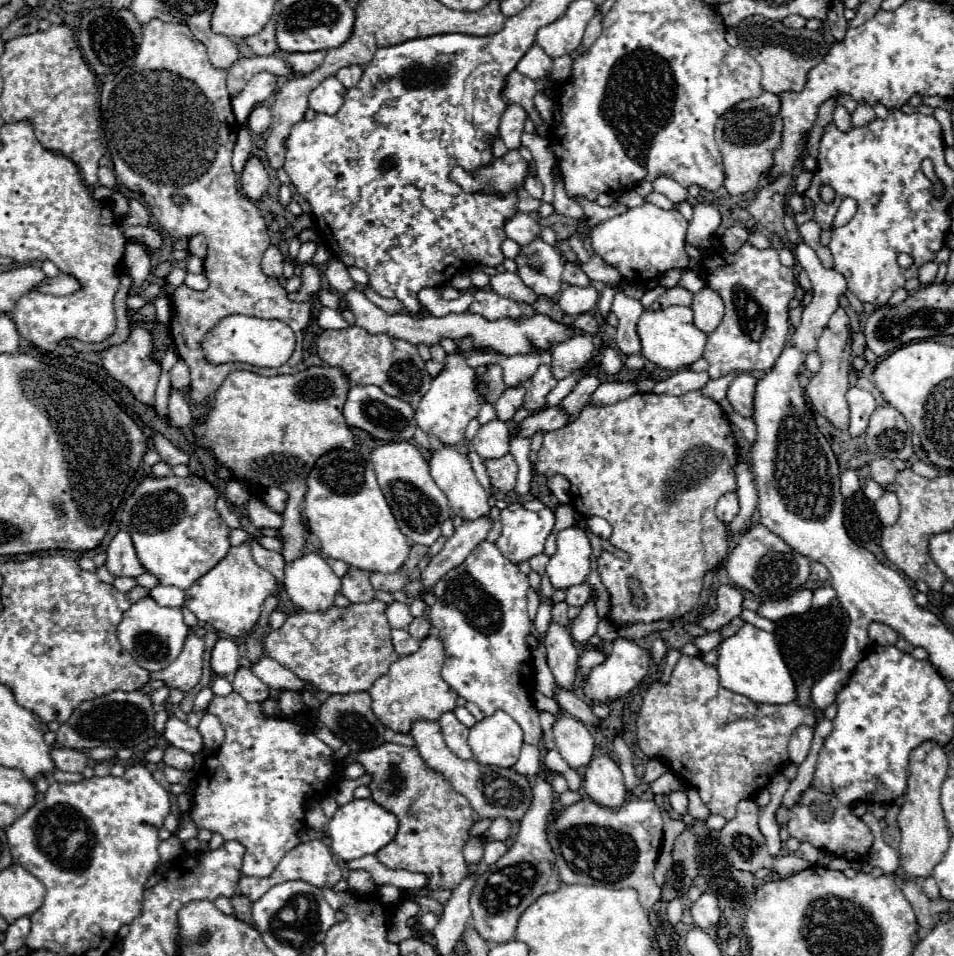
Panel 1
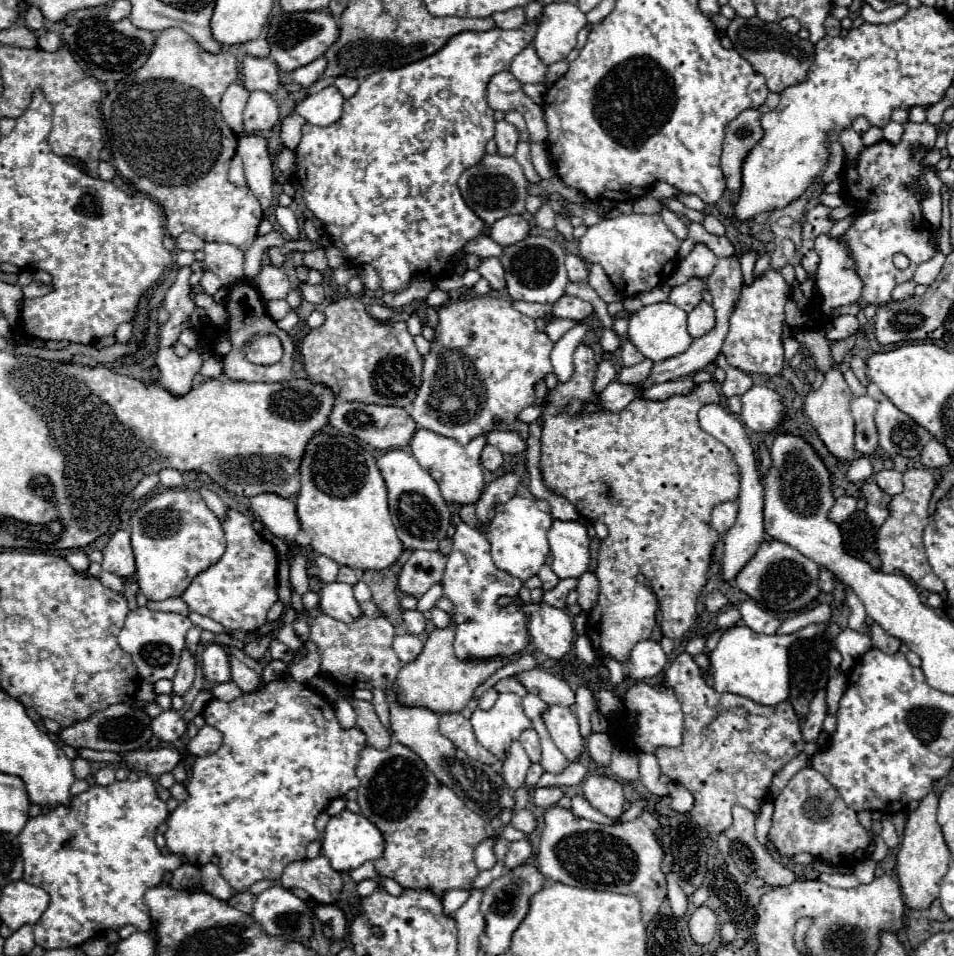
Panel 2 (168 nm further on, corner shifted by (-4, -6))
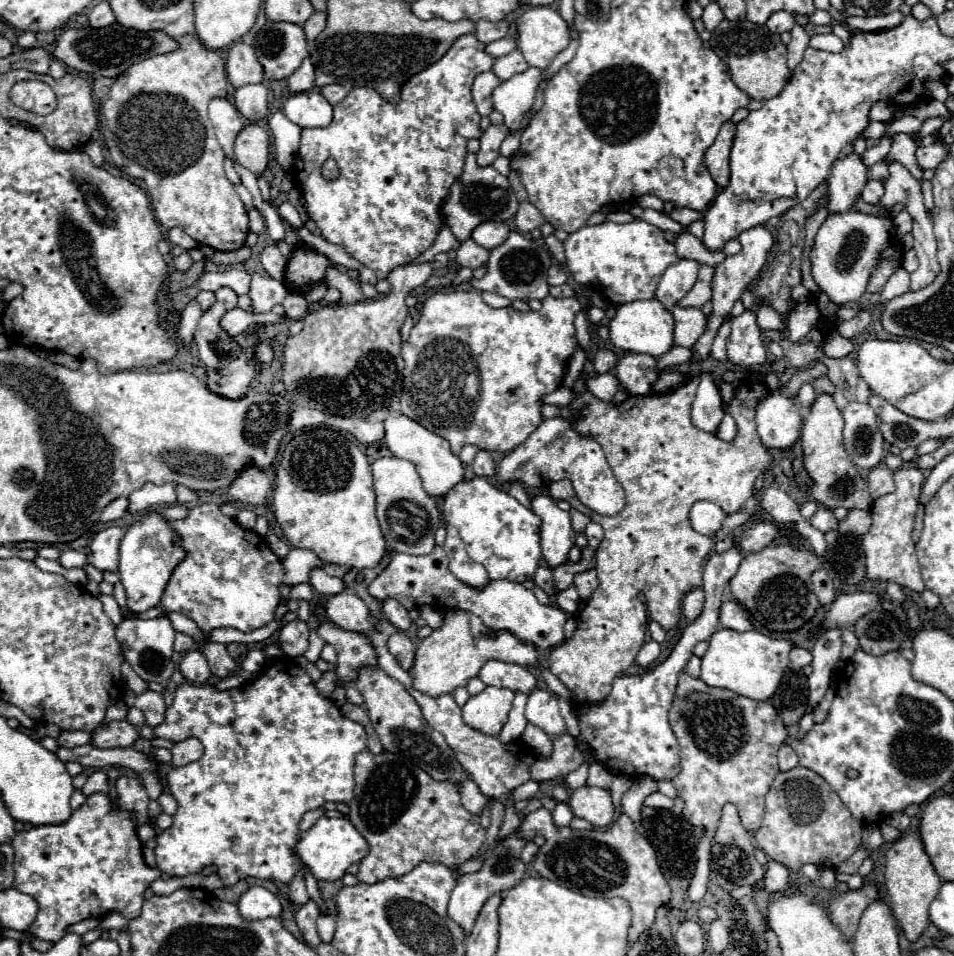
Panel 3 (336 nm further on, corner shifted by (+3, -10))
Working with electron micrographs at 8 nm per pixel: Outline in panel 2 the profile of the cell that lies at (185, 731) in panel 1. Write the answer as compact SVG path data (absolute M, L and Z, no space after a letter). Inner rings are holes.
M171 708L171 710L163 710L157 718L151 720L151 730L161 740L175 742L175 740L179 740L183 736L183 732L187 730L187 724L179 716L179 712Z

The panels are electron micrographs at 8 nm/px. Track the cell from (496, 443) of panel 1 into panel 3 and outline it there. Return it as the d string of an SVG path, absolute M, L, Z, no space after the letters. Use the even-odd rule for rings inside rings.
M480 450L472 462L472 470L476 476L482 476L482 478L490 478L496 474L496 466L494 466L494 458L490 452L486 450Z

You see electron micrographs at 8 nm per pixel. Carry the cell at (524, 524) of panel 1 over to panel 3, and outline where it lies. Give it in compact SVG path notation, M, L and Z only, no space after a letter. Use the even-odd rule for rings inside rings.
M478 476L468 482L464 480L446 494L442 514L444 514L444 520L460 532L460 538L466 544L470 558L474 562L480 562L488 570L488 576L492 580L500 580L500 578L508 578L510 582L532 580L534 570L540 566L540 558L542 558L540 554L540 524L542 522L530 508L522 506L506 490L500 490L486 478L478 478Z

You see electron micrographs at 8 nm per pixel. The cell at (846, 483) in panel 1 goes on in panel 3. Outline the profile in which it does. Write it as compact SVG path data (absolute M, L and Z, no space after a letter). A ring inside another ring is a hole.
M820 506L820 508L816 510L816 514L810 518L810 524L812 524L814 528L818 528L820 532L828 532L828 530L836 530L838 518L834 516L834 512L832 512L830 508Z

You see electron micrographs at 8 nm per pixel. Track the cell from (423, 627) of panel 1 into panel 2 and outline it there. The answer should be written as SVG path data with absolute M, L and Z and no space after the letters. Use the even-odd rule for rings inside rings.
M403 610L401 618L403 618L403 626L409 634L423 634L425 632L425 618L419 610Z

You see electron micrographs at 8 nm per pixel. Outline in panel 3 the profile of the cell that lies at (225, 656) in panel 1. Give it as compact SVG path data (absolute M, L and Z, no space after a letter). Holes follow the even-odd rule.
M200 650L186 652L186 656L182 658L182 664L180 664L180 670L194 684L206 684L212 678L210 666Z

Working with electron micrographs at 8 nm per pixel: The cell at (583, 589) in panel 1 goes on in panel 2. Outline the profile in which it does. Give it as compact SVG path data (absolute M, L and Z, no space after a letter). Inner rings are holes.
M587 570L581 578L579 578L579 584L577 584L577 592L579 592L579 606L589 612L595 602L597 602L597 596L599 596L599 580L595 576L595 572Z

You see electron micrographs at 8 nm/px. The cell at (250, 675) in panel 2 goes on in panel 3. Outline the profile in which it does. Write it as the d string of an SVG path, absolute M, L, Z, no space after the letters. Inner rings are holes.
M206 642L202 646L202 652L210 664L210 670L216 678L228 678L236 672L236 662L230 658L230 654L226 652L224 644L216 644L216 642Z

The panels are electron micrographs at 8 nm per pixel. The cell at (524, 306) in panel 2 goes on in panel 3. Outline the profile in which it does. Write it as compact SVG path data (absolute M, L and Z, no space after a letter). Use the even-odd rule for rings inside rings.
M484 292L482 298L484 298L484 302L486 302L488 306L492 306L492 308L508 308L508 306L512 304L508 298L498 296L498 294L492 294L492 292Z

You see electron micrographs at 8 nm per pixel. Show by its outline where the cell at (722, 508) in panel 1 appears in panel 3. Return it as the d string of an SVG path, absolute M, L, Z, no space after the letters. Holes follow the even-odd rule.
M696 502L690 510L690 524L696 532L714 538L716 532L722 528L726 514L720 510L720 506L712 502Z

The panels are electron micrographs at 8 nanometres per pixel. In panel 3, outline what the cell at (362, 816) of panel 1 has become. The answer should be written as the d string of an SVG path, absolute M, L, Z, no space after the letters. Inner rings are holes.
M322 816L308 832L300 834L300 842L296 844L294 852L304 862L304 866L318 878L318 880L338 880L346 874L346 870L360 862L368 854L368 842L364 836L352 826L348 818L328 818Z

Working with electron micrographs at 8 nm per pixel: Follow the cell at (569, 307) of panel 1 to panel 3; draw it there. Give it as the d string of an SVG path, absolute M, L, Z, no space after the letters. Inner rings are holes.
M474 290L428 296L422 304L420 320L410 332L410 340L402 344L402 358L406 362L400 400L402 414L446 438L454 454L460 454L466 444L476 444L490 452L512 452L540 426L540 398L562 384L568 356L578 344L574 318L580 310L578 298L548 296L542 300L540 312L518 312L514 308L490 308Z

